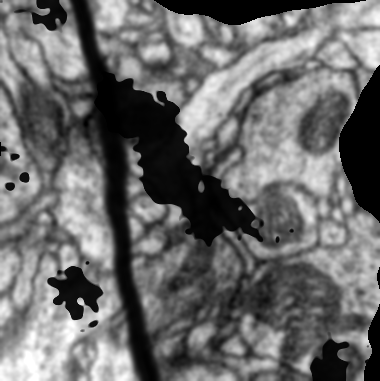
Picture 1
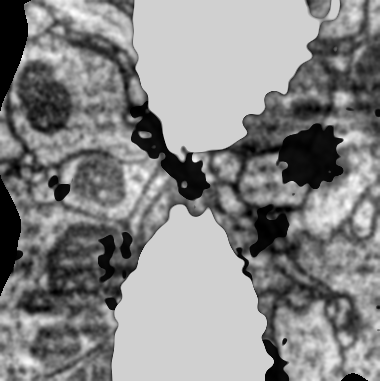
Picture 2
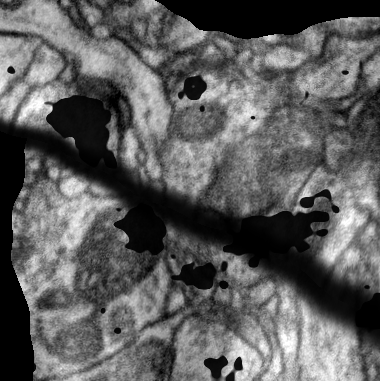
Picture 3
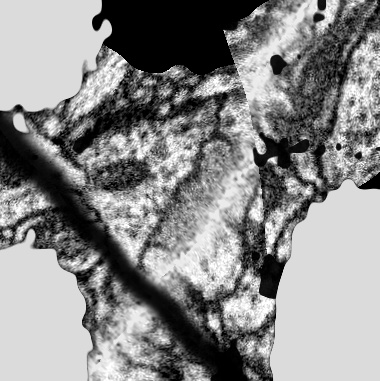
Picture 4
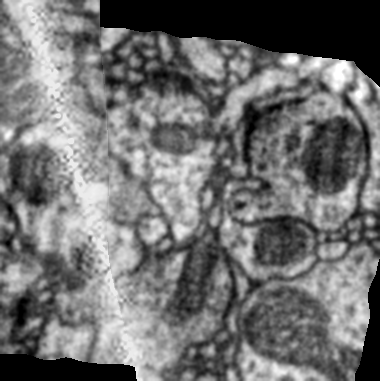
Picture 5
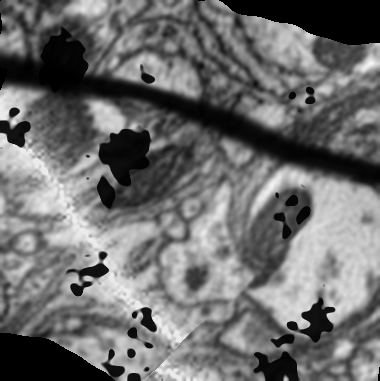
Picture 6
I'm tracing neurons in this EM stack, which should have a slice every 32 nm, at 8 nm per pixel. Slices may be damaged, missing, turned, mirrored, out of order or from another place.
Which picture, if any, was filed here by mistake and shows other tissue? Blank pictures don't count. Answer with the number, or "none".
6

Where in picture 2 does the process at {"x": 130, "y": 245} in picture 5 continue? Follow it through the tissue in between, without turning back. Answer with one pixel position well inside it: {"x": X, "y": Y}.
{"x": 272, "y": 180}

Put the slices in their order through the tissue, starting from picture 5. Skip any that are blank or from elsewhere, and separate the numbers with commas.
5, 4, 3, 2, 1

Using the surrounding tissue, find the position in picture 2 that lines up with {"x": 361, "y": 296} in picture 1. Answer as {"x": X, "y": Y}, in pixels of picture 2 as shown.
{"x": 26, "y": 269}

